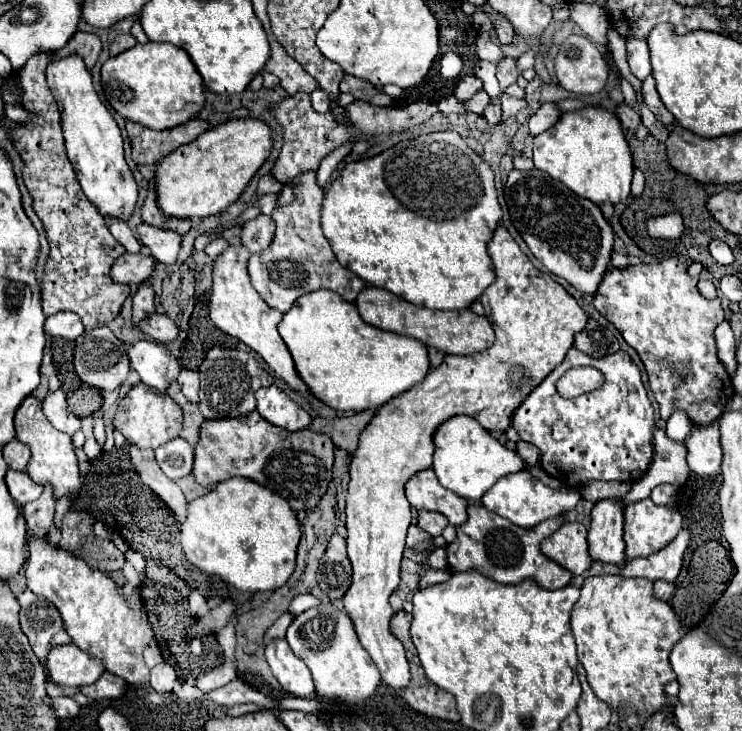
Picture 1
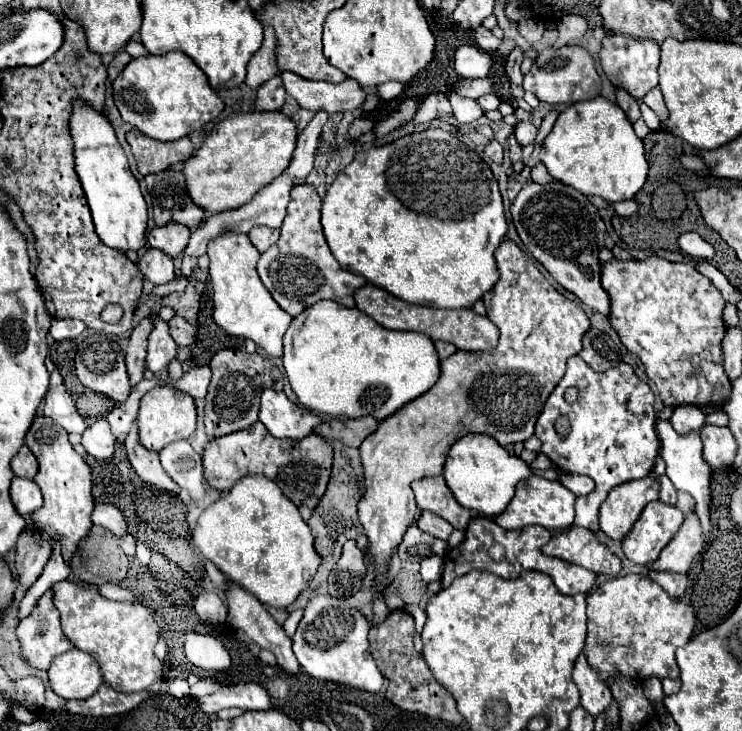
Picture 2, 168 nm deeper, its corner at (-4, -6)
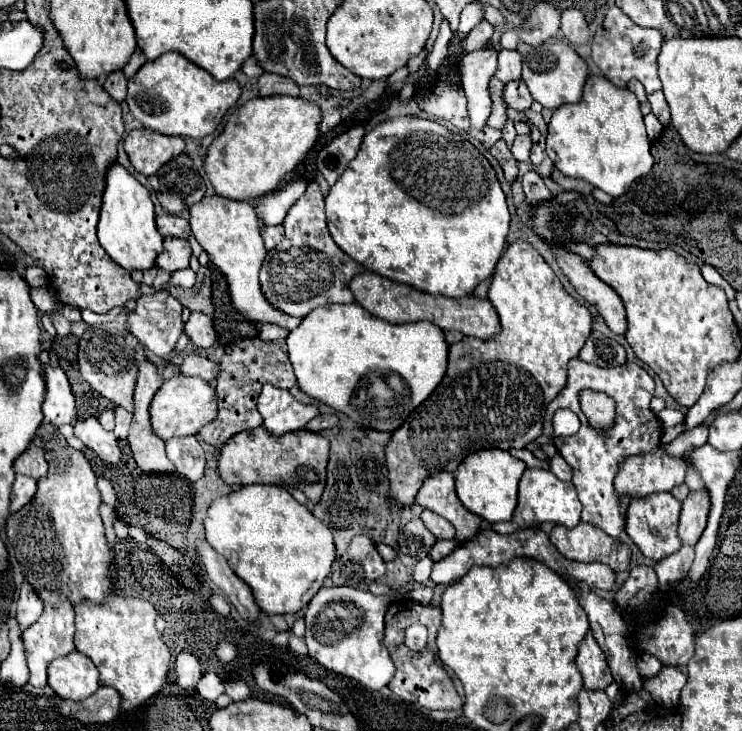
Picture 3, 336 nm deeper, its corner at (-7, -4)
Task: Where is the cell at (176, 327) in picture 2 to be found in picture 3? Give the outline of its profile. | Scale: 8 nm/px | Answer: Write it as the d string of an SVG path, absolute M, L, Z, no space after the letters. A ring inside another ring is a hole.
M192 313L184 325L184 331L196 347L212 347L218 343L218 333L214 331L212 317L204 313Z

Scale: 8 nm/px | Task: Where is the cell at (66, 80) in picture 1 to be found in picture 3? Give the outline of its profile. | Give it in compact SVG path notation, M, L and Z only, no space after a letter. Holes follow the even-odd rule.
M114 163L106 175L106 191L102 199L98 239L114 263L126 271L148 271L156 267L156 257L162 249L162 237L154 221L154 203L144 185L140 185L122 165Z

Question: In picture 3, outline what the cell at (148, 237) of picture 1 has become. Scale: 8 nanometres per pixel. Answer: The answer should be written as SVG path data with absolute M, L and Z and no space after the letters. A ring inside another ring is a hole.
M160 215L156 217L156 225L158 231L166 237L166 235L174 235L174 237L188 237L190 235L190 223L186 217L182 215Z

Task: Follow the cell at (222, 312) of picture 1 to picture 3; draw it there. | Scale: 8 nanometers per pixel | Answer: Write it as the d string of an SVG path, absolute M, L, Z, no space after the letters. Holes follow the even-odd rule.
M206 195L204 201L198 201L196 205L188 207L188 219L192 225L192 235L210 255L210 261L224 273L230 287L232 305L236 307L238 313L242 313L250 321L276 323L290 331L296 329L296 325L300 325L302 321L300 317L290 317L274 309L268 301L264 301L258 283L258 271L266 257L266 249L260 237L260 223L256 221L254 207L248 201L234 201L220 195Z

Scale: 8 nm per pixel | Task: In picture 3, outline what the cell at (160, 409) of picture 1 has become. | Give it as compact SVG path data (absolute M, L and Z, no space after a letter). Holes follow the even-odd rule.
M176 375L168 379L158 393L154 395L150 403L150 415L152 415L152 429L158 437L164 441L172 437L184 437L184 435L196 435L204 425L216 419L218 413L218 397L214 387L200 379L200 377L184 377Z

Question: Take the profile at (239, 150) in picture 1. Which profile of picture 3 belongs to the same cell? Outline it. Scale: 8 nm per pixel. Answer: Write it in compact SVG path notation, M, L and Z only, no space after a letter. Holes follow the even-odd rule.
M254 97L234 111L224 131L208 147L204 169L218 195L228 199L256 199L276 189L306 157L320 135L322 111L302 97Z

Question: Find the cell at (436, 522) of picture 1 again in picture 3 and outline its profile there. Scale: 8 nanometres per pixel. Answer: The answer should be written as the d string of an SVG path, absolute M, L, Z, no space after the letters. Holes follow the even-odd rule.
M422 511L422 521L424 525L428 527L428 531L436 537L436 539L454 539L456 537L456 531L452 527L450 521L446 521L444 517L432 513L432 511Z

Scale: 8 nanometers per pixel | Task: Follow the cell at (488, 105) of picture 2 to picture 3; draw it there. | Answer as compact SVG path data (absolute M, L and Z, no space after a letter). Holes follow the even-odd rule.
M512 81L506 85L504 101L508 103L508 107L512 107L516 111L528 111L530 105L534 103L534 99L528 93L528 87L522 81Z

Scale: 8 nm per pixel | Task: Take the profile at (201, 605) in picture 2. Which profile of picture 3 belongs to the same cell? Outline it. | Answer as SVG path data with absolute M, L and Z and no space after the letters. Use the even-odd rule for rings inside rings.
M212 595L212 597L210 597L210 605L212 605L212 609L214 609L216 613L220 613L220 615L230 615L230 611L232 611L230 603L228 603L226 597L222 597L222 595Z

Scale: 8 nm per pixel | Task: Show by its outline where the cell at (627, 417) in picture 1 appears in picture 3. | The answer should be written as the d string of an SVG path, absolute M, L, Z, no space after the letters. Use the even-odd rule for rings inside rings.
M578 357L568 363L568 383L558 393L558 397L548 405L544 415L544 435L552 435L552 417L558 409L570 409L580 419L578 433L570 437L554 437L554 445L560 451L560 455L566 459L566 463L574 469L572 483L578 489L578 497L584 505L582 509L582 521L592 523L600 529L604 529L612 537L620 537L624 531L624 513L630 505L630 497L620 497L614 489L614 477L618 473L618 465L628 455L642 455L656 445L660 445L662 437L662 423L650 409L650 399L654 397L654 379L636 363L624 363L622 367L610 367L602 369L598 365L590 365L580 361ZM584 389L604 391L608 397L616 401L616 423L610 431L598 433L596 429L588 427L588 419L580 409L578 393Z

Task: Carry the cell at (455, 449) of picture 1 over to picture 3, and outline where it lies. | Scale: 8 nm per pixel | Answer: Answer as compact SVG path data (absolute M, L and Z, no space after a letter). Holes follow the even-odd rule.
M484 449L484 451L476 451L472 455L468 455L458 471L454 473L456 477L456 493L458 499L462 501L462 505L472 511L474 515L490 521L490 523L498 523L498 521L510 521L512 513L516 509L516 501L518 501L518 481L524 473L526 465L524 461L512 457L508 451L500 451L500 449Z

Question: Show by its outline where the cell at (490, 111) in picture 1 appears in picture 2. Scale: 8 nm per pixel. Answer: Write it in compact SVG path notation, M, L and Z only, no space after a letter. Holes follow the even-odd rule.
M513 133L507 137L507 147L509 147L509 159L511 159L511 165L513 165L513 169L519 173L519 171L523 169L523 161L521 161L521 151L523 151L523 147L517 145Z

